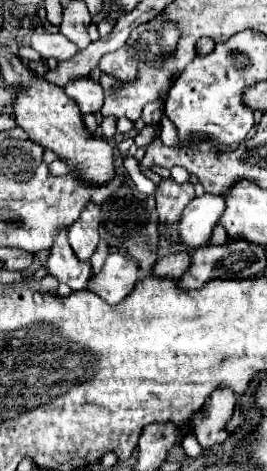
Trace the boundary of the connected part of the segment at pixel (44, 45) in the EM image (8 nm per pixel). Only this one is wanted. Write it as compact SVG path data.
M36 18L34 20L34 34L32 34L32 40L30 40L30 46L40 52L40 56L44 60L50 60L50 58L56 58L56 60L68 60L72 58L78 50L76 46L60 32L56 34L48 34L46 30L40 28L40 20Z

